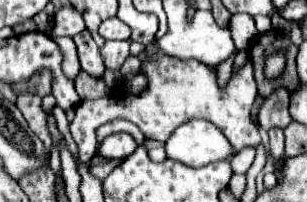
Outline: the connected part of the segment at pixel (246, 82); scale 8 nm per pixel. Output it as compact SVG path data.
M154 41L146 45L146 55L148 57L142 61L140 73L146 77L148 85L142 93L134 95L126 89L118 89L104 99L86 99L76 105L76 117L70 123L70 133L78 145L78 161L88 163L96 155L96 129L114 119L128 119L140 127L144 137L158 141L166 141L180 125L188 123L190 119L206 119L222 129L236 151L246 145L256 147L260 143L260 133L250 121L250 107L258 91L250 59L246 59L240 69L232 71L226 87L220 87L216 69L198 59L178 59L166 55L156 47Z

